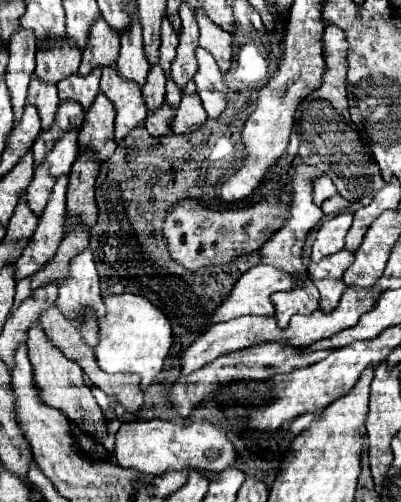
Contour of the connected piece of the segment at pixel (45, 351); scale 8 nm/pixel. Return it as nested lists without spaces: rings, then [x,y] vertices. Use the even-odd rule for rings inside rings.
[[[39,324],[29,330],[27,346],[29,346],[29,360],[33,366],[33,382],[35,382],[37,390],[41,390],[41,402],[49,402],[49,406],[57,406],[57,410],[61,410],[71,422],[81,424],[81,432],[85,432],[89,436],[97,434],[97,438],[101,438],[101,442],[103,442],[107,438],[105,416],[103,416],[103,410],[99,408],[99,404],[95,402],[89,386],[85,384],[83,370],[75,362],[69,362],[69,358],[65,358],[61,354],[61,350],[57,350],[47,340],[47,336]]]

